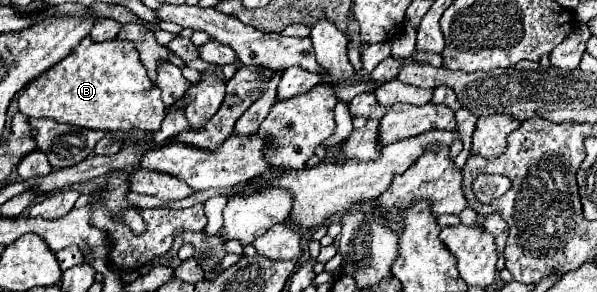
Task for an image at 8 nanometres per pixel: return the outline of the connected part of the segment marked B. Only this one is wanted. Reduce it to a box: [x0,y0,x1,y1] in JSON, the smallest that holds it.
[18,37,166,133]

